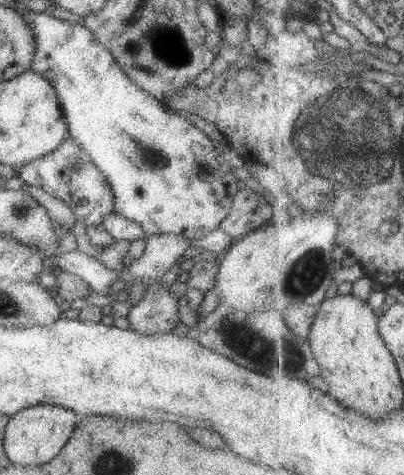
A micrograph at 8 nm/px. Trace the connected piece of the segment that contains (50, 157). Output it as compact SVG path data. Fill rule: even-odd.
M70 136L63 139L54 151L22 164L17 175L26 187L40 187L50 196L64 202L74 219L82 221L85 227L104 230L101 220L106 214L114 212L114 197L106 179L90 161L88 153L82 151Z

